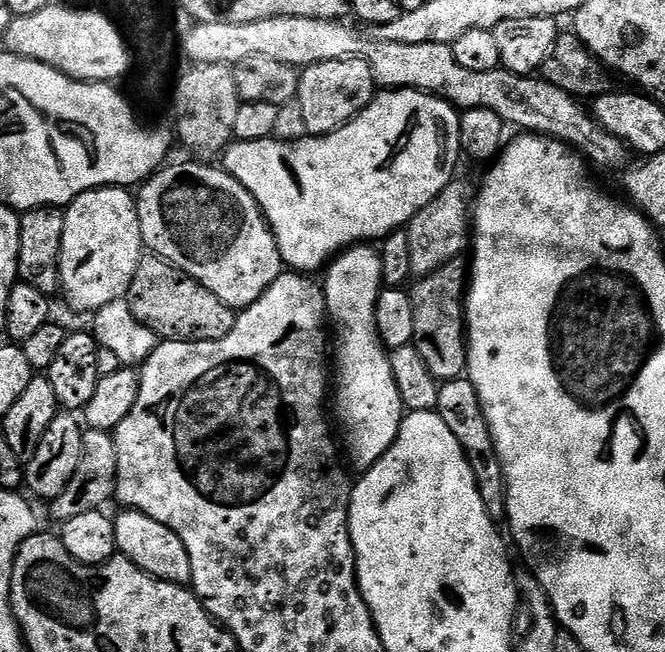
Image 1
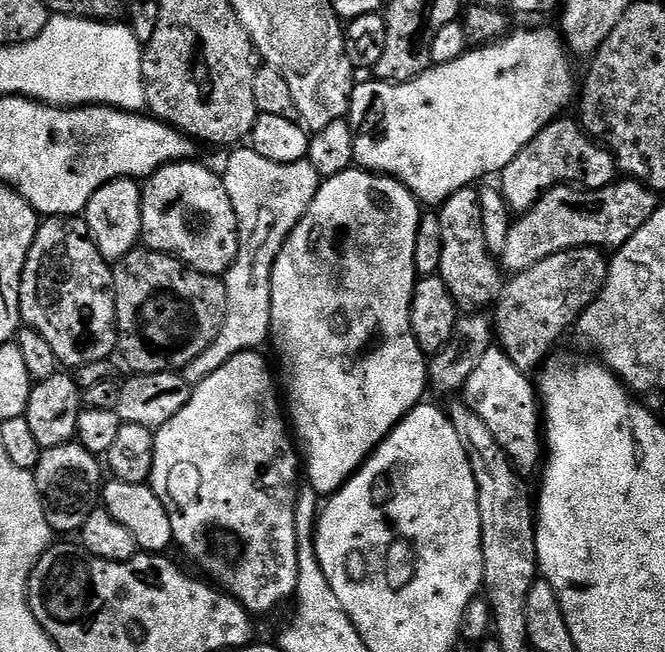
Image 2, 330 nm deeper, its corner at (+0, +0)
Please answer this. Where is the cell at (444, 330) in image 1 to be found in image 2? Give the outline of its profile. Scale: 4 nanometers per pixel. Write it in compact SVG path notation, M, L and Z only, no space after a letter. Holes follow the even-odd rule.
M472 186L458 190L439 205L438 211L442 222L442 262L438 274L442 282L446 282L446 290L450 290L457 309L472 314L477 310L488 310L484 308L490 307L496 300L494 336L498 347L508 355L510 362L514 362L514 366L518 366L518 370L535 373L551 357L548 355L551 354L552 347L563 338L564 331L571 329L580 315L600 295L608 277L609 257L598 248L571 248L538 262L538 266L530 270L509 275L504 284L505 273L497 257L486 246L486 234L482 234L482 202L479 191Z

